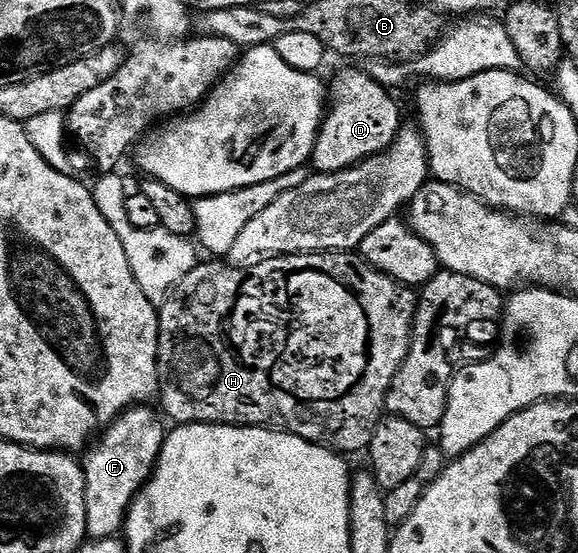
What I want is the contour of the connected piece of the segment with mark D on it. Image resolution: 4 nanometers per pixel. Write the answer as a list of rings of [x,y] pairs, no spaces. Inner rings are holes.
[[[367,70],[340,71],[330,79],[330,102],[312,150],[310,167],[325,175],[350,169],[356,163],[389,150],[400,132],[400,107],[391,90],[372,80]]]

